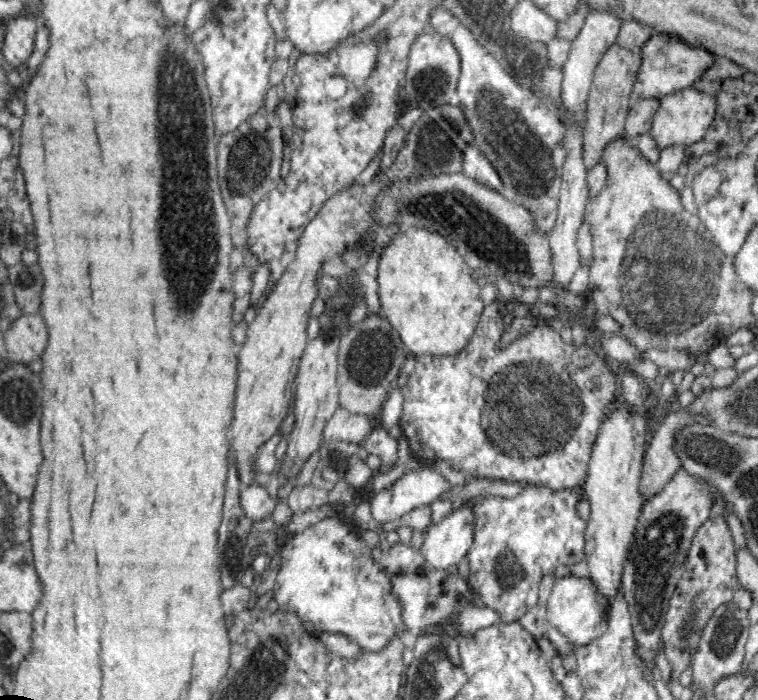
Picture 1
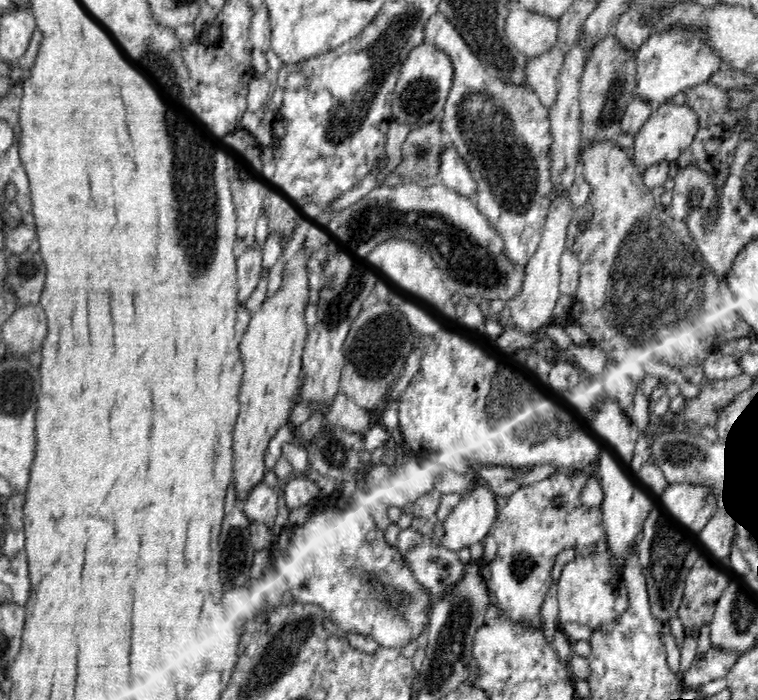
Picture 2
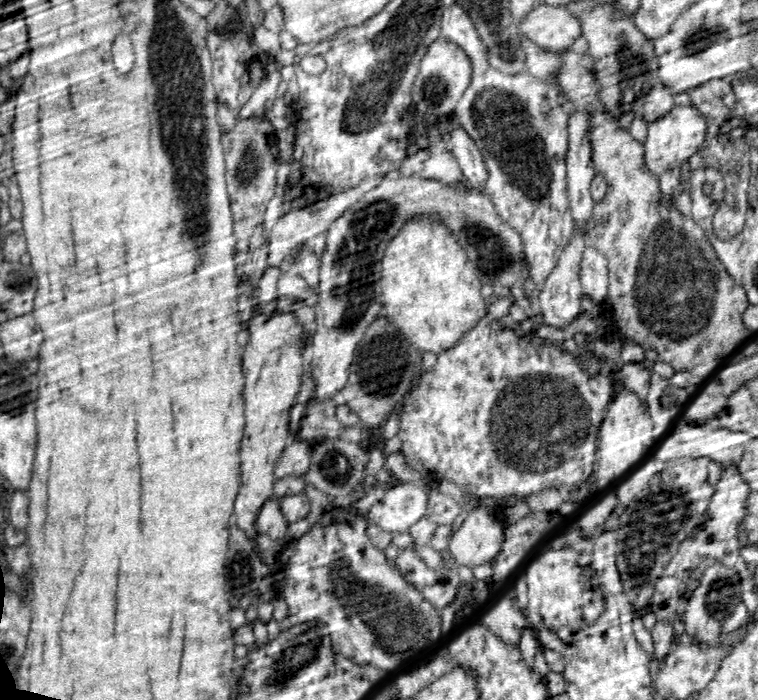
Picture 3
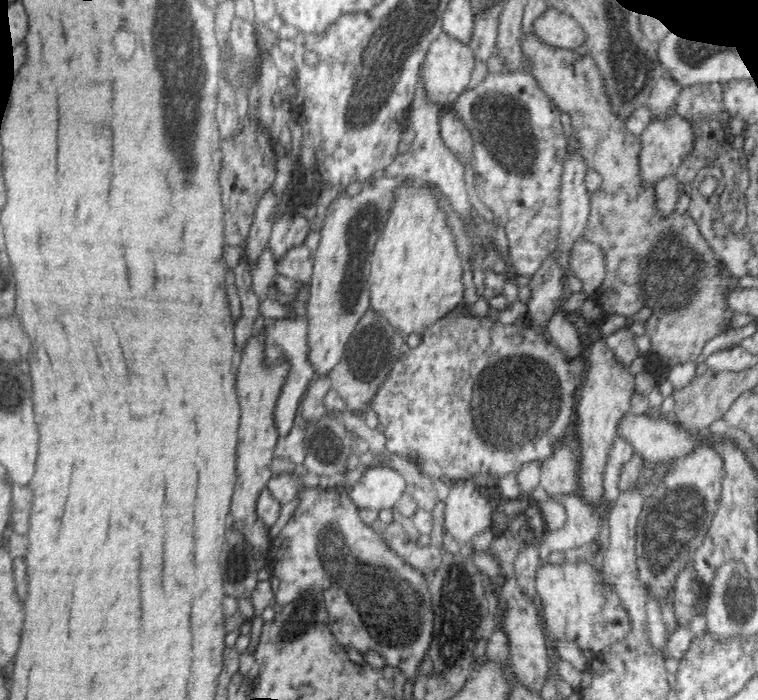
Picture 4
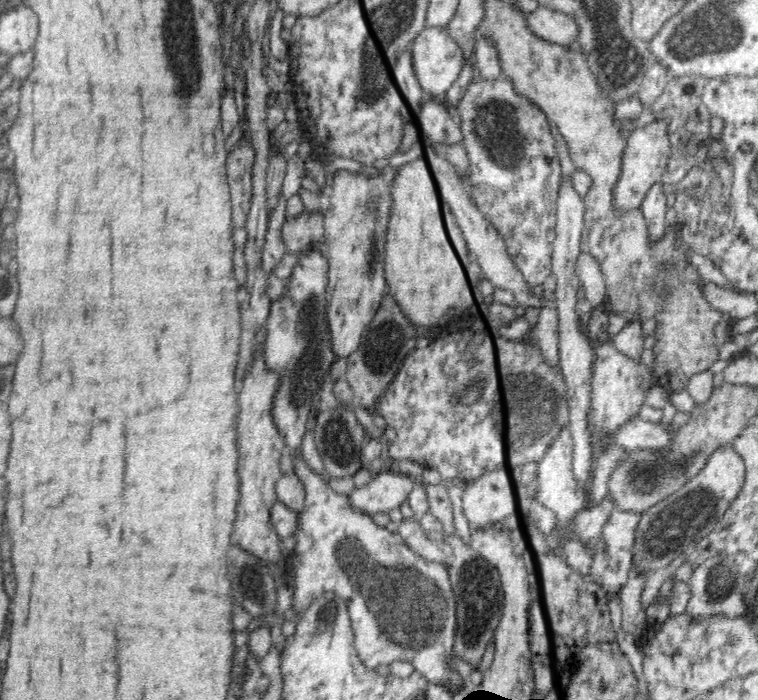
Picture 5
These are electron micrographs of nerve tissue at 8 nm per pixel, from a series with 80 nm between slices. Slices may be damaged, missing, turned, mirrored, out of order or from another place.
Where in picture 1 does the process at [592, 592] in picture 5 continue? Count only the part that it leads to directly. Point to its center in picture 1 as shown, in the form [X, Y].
[576, 608]

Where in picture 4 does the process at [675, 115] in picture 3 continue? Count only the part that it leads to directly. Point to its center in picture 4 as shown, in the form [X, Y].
[665, 143]

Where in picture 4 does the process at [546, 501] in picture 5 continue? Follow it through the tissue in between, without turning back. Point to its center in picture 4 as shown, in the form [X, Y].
[560, 475]

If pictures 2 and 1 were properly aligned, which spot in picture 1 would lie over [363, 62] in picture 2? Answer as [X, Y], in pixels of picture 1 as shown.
[376, 49]

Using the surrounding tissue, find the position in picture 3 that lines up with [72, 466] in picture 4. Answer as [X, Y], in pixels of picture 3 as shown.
[66, 463]

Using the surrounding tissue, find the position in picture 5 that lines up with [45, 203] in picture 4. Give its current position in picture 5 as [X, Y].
[62, 210]

